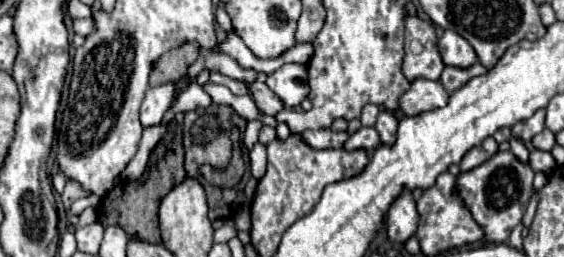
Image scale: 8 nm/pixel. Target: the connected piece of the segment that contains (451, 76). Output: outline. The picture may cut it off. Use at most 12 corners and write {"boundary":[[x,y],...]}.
{"boundary":[[482,64],[446,66],[440,82],[452,94],[468,80],[486,74]]}

